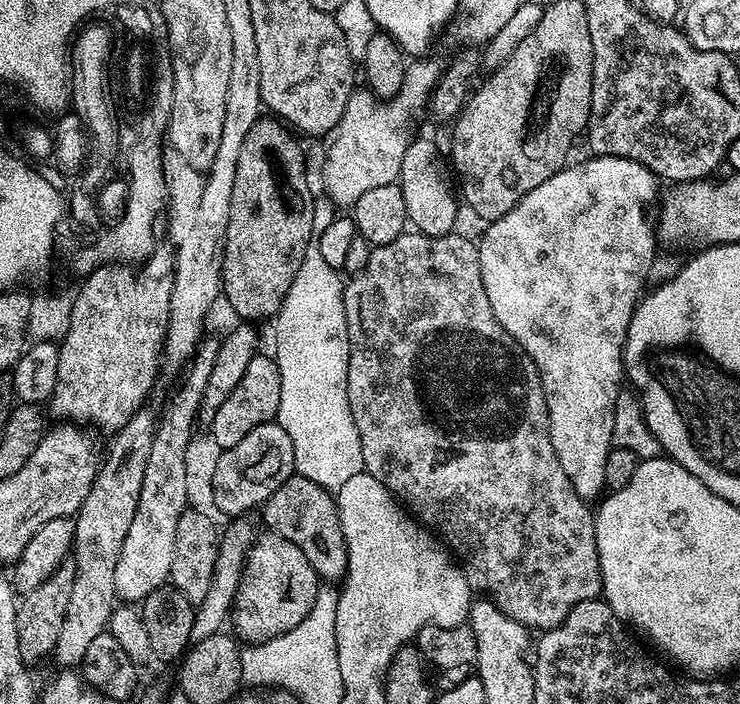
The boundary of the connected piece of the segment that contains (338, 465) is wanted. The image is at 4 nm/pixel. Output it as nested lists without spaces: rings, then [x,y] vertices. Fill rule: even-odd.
[[[326,196],[317,197],[313,204],[311,241],[307,244],[306,254],[303,255],[301,266],[298,266],[298,272],[294,274],[294,282],[290,282],[290,290],[274,317],[274,323],[276,323],[274,359],[278,366],[278,374],[282,378],[282,398],[278,402],[276,420],[282,426],[282,430],[290,434],[290,442],[294,442],[296,472],[310,478],[310,482],[318,482],[318,486],[335,490],[344,485],[348,479],[354,478],[354,474],[363,472],[364,463],[362,462],[362,446],[358,438],[358,426],[354,426],[354,418],[350,414],[350,402],[346,394],[350,342],[344,309],[344,284],[338,278],[337,269],[324,261],[318,247],[318,238],[333,222],[336,206]]]

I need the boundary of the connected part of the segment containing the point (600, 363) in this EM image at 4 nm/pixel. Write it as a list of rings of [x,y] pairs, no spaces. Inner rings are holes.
[[[593,155],[591,159],[584,160],[581,164],[569,163],[561,168],[558,174],[546,178],[542,186],[534,186],[534,190],[530,190],[530,194],[522,197],[505,216],[491,221],[485,227],[488,229],[485,230],[484,237],[479,237],[478,240],[482,286],[486,286],[486,298],[490,298],[490,310],[494,310],[494,318],[498,318],[500,325],[520,343],[521,350],[534,362],[544,387],[544,397],[548,407],[548,437],[554,446],[554,454],[558,454],[558,462],[562,462],[562,470],[566,470],[566,478],[570,478],[576,493],[589,502],[595,501],[605,491],[606,458],[614,447],[612,443],[614,406],[618,394],[622,391],[626,334],[632,311],[642,295],[640,287],[645,287],[647,270],[658,255],[658,232],[653,225],[652,228],[648,225],[648,208],[644,205],[655,198],[658,177],[646,166],[626,158]]]

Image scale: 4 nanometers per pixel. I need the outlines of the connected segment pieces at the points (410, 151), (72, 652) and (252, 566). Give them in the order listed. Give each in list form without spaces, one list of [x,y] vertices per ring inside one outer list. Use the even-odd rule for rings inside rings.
[[[416,137],[409,141],[397,183],[405,199],[408,221],[417,231],[426,236],[444,236],[455,229],[453,226],[460,202],[450,179],[445,155],[443,158],[439,146],[434,141]]]
[[[145,406],[126,422],[111,437],[112,445],[107,445],[106,459],[103,461],[96,481],[82,502],[76,521],[77,549],[84,551],[84,556],[77,555],[74,586],[70,593],[70,603],[66,618],[62,621],[62,631],[58,633],[58,642],[54,657],[60,666],[78,666],[83,662],[86,646],[106,631],[112,609],[117,607],[118,597],[114,590],[114,569],[118,566],[118,554],[122,554],[122,542],[134,522],[134,510],[138,510],[138,494],[142,494],[142,474],[146,474],[146,458],[154,442],[157,417],[152,416],[151,407]]]
[[[265,531],[257,535],[255,544],[248,551],[248,560],[244,564],[244,573],[240,575],[240,585],[236,591],[236,603],[230,613],[231,627],[236,627],[235,635],[244,642],[267,644],[270,638],[278,638],[294,630],[294,626],[298,626],[298,622],[310,614],[310,606],[314,606],[321,583],[314,566],[310,566],[306,554],[302,554],[294,542],[286,542],[286,538],[275,532]]]

